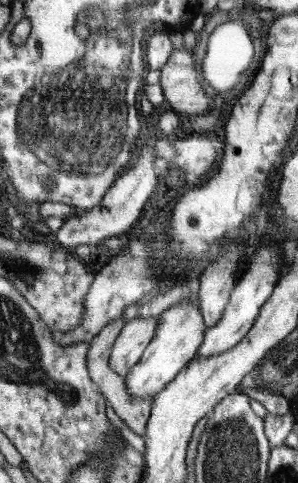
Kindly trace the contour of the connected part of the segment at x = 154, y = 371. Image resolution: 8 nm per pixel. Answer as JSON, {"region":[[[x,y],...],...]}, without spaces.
{"region":[[[198,294],[194,298],[176,302],[158,317],[156,334],[152,336],[152,342],[147,345],[140,362],[131,368],[126,376],[127,379],[124,380],[126,391],[138,397],[138,400],[151,400],[195,358],[200,344],[204,342],[204,332],[207,328],[204,324],[200,300],[197,298]]]}

